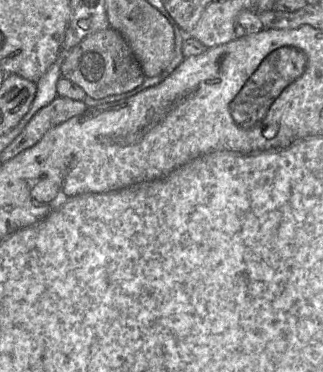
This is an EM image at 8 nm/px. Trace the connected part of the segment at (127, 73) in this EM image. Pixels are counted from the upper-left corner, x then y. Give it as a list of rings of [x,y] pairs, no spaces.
[[[110,27],[88,35],[73,47],[62,63],[61,76],[80,86],[94,99],[131,91],[146,77],[126,39]]]

